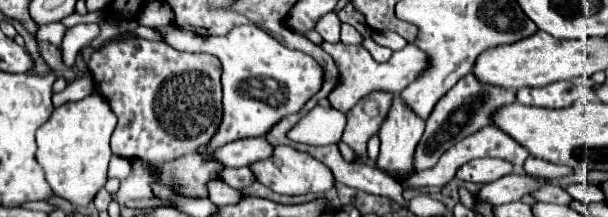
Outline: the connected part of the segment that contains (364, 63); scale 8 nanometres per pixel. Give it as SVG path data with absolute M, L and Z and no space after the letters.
M342 41L338 43L322 43L320 45L330 57L334 57L334 63L338 65L338 75L340 75L340 83L338 89L334 89L334 93L330 93L328 101L334 109L348 113L360 99L364 99L366 95L370 95L372 91L388 91L394 95L400 95L402 89L412 83L424 69L426 69L426 55L412 43L408 43L404 49L396 51L390 61L386 63L378 63L372 59L370 51L362 45L346 45Z

